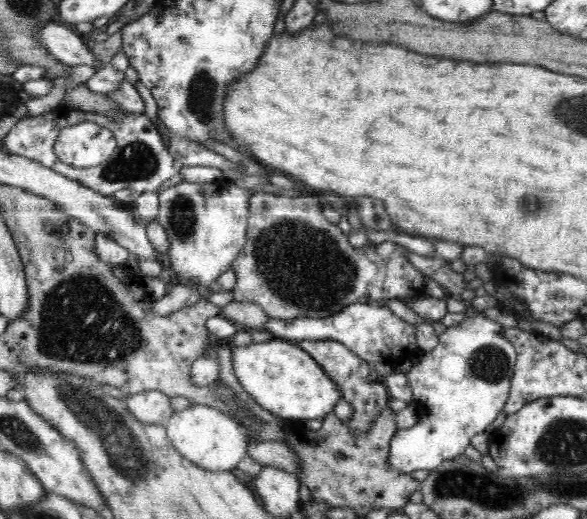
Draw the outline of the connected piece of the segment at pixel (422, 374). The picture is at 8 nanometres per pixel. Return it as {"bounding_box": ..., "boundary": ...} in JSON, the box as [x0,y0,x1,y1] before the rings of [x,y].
{"bounding_box":[389,315,517,473],"boundary":[[[484,315],[466,317],[459,325],[448,327],[445,332],[439,335],[439,343],[436,345],[434,350],[425,353],[421,357],[421,361],[413,366],[405,376],[407,377],[408,383],[412,388],[413,402],[418,406],[418,421],[410,428],[397,429],[394,438],[390,443],[390,456],[389,463],[390,467],[400,471],[400,473],[411,473],[414,470],[429,470],[433,471],[437,466],[446,462],[447,460],[453,459],[455,456],[464,453],[464,449],[470,444],[470,439],[480,432],[485,432],[486,427],[496,420],[496,416],[503,412],[505,402],[507,401],[509,390],[511,388],[511,380],[514,374],[515,360],[517,358],[517,352],[514,345],[508,340],[505,335],[505,328],[494,320],[489,320]]]}

